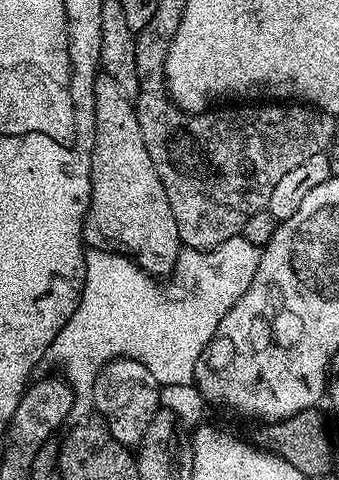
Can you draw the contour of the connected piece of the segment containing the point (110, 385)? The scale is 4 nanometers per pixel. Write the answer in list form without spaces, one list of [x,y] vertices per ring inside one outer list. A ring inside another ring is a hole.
[[[112,359],[104,364],[92,386],[92,406],[95,414],[108,424],[114,441],[129,449],[139,448],[146,425],[161,406],[161,388],[150,377],[150,369],[133,359]]]

